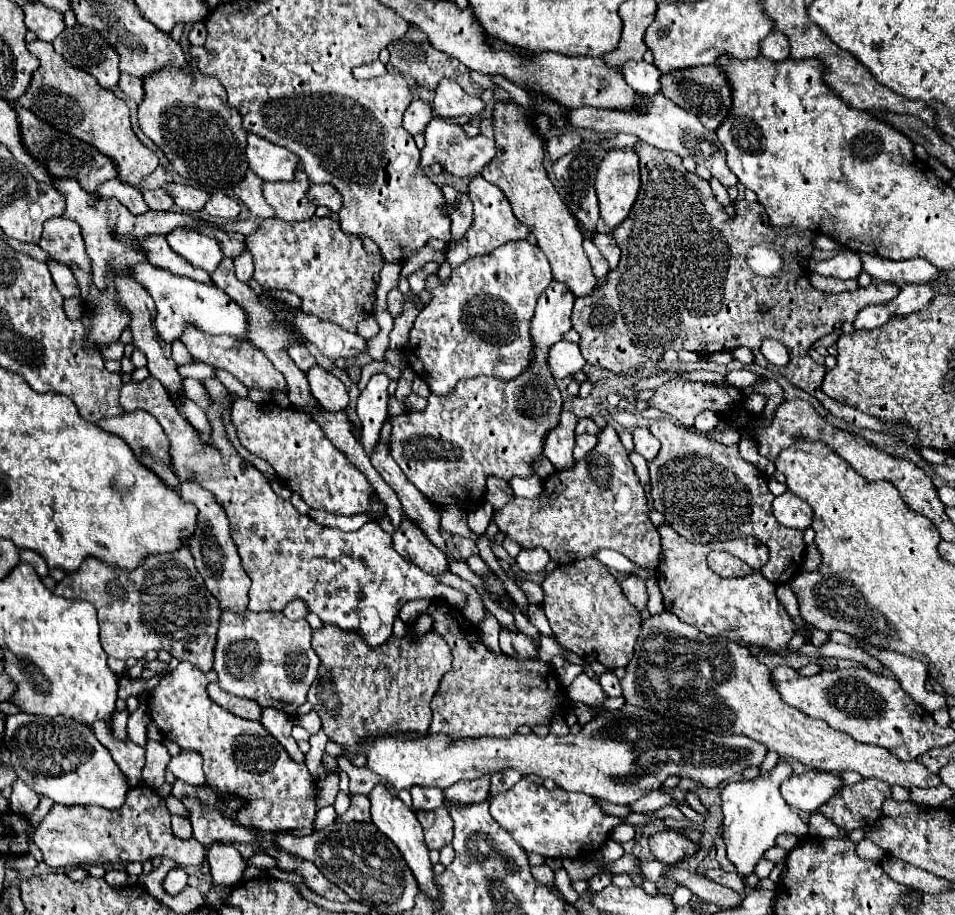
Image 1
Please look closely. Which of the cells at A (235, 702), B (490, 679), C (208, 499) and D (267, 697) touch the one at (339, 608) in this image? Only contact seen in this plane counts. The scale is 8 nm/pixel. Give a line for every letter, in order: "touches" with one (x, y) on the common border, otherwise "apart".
A: apart
B: touches (447, 603)
C: touches (230, 532)
D: touches (272, 611)

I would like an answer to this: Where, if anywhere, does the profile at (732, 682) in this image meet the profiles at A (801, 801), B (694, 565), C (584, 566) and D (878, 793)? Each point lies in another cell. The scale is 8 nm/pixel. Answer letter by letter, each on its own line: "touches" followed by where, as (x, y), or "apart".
A: touches (819, 770)
B: touches (701, 631)
C: touches (635, 643)
D: touches (878, 779)

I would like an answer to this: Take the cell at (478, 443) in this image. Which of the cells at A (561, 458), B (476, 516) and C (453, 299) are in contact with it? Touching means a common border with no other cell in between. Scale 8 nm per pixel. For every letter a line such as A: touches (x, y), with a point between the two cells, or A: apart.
A: touches (548, 431)
B: touches (476, 505)
C: touches (519, 375)

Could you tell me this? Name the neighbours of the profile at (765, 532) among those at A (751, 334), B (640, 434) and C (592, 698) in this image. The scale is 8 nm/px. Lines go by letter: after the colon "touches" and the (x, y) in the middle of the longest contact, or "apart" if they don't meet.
A: apart
B: touches (658, 441)
C: apart

